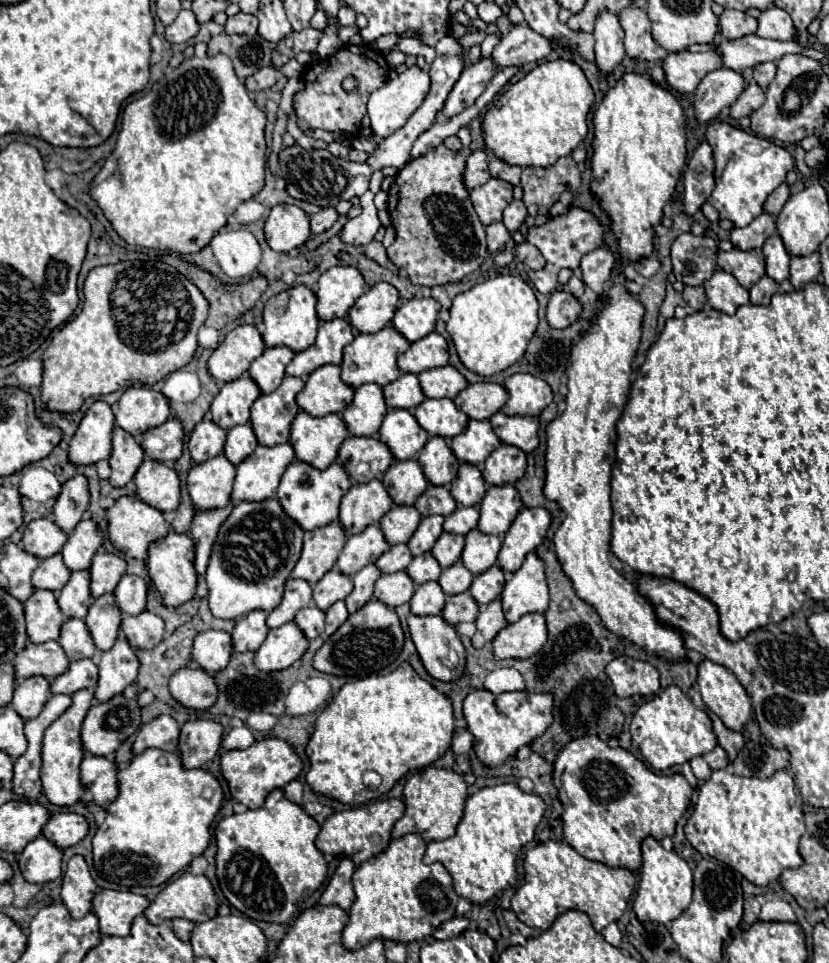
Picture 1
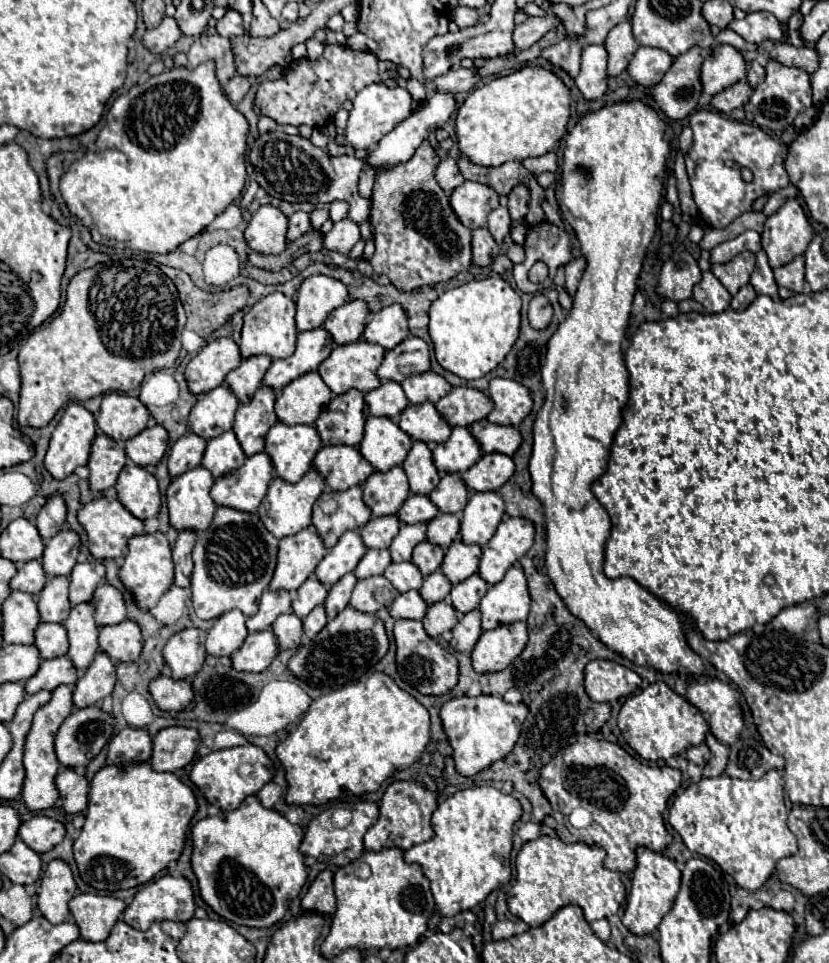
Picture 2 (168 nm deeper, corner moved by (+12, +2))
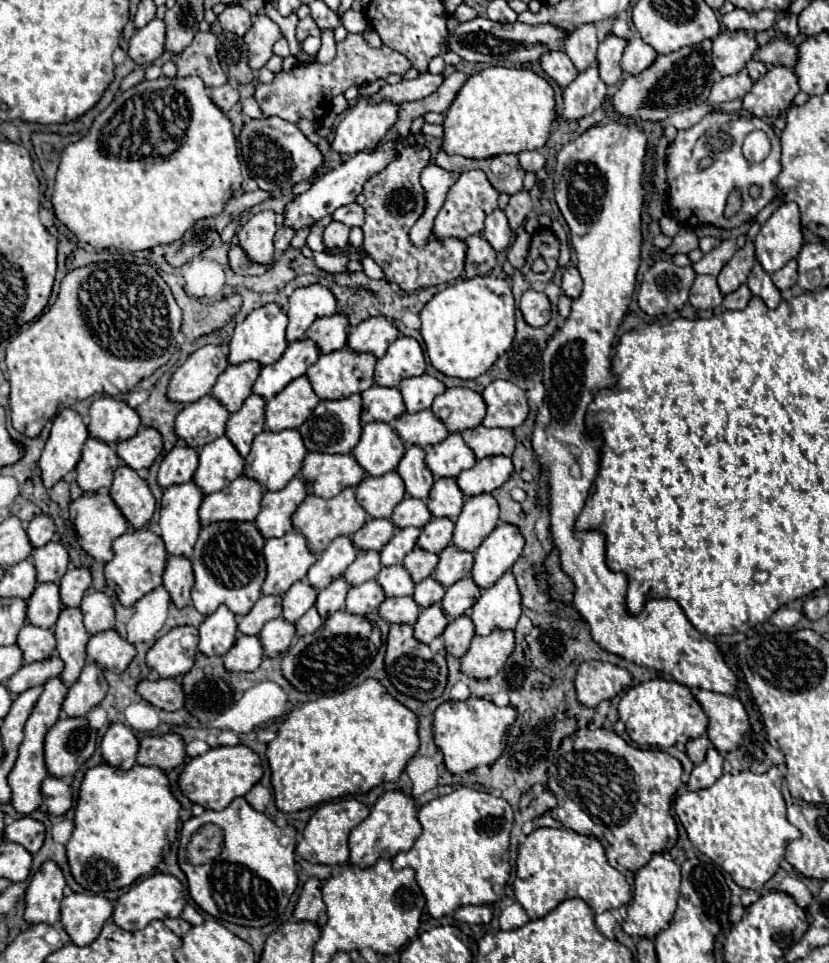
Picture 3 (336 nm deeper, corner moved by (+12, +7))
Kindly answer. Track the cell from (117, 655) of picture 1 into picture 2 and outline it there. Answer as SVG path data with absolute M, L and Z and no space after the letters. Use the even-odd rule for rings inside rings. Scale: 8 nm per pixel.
M98 652L92 666L78 678L72 702L76 708L94 706L102 698L112 694L114 684L116 684L116 668L104 652Z

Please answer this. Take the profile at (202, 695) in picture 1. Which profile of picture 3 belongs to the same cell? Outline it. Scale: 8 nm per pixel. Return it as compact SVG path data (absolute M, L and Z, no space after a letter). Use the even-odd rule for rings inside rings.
M146 679L138 683L136 691L142 695L142 699L164 711L178 711L184 705L184 691L176 679Z

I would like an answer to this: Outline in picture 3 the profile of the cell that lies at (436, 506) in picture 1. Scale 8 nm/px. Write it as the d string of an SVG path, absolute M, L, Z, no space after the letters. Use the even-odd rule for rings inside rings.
M406 495L396 505L394 515L392 515L392 521L398 529L404 529L404 527L420 527L422 529L430 519L432 519L432 513L426 507L426 503L422 499L410 497L410 495Z

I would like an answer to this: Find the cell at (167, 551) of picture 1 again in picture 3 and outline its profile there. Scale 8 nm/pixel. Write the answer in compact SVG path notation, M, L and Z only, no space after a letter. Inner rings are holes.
M134 529L134 531L120 535L118 539L114 539L112 549L114 549L114 557L106 563L104 577L106 577L106 583L112 585L120 603L124 603L124 607L134 605L146 593L150 593L162 585L162 573L166 567L168 551L164 547L164 541L160 539L160 535L156 535L148 529Z

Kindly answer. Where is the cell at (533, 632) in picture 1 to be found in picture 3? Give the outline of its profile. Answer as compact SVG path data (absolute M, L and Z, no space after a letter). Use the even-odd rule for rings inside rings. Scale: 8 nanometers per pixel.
M492 631L486 637L476 635L470 643L468 653L462 657L462 671L474 679L494 677L504 667L506 659L512 655L512 651L514 651L514 631Z

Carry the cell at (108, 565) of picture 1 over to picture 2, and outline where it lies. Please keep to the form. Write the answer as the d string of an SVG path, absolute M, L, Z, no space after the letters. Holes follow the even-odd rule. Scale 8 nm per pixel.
M98 560L76 564L70 574L70 594L68 594L72 606L82 604L82 602L90 602L98 582L104 580L104 574L106 574L106 568Z

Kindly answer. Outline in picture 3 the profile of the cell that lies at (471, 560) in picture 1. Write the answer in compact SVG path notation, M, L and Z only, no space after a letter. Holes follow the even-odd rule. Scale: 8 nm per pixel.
M448 545L440 553L440 561L436 567L436 579L444 585L450 587L452 583L464 579L474 565L474 555L470 551L460 551L454 545Z

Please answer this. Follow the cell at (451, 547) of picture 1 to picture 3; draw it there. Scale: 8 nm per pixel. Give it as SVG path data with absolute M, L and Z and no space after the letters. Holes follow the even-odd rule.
M414 547L404 559L404 567L412 575L414 583L420 583L422 579L430 577L432 571L436 569L436 565L438 565L438 555L430 553L430 551L424 551L420 547Z

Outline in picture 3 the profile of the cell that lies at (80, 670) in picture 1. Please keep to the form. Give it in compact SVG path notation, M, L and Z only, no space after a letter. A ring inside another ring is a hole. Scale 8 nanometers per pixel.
M52 655L52 657L44 659L44 661L34 661L34 663L22 665L22 669L16 675L10 677L8 691L12 695L16 695L16 693L28 691L30 687L44 685L48 679L60 677L62 669L64 669L64 661L58 655Z

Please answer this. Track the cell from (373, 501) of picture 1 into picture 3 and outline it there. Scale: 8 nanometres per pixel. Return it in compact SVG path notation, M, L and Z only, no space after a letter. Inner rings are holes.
M346 487L340 495L336 495L332 499L324 499L324 497L318 497L318 495L310 493L304 499L304 503L296 509L296 515L292 519L294 519L294 527L300 529L306 535L308 547L316 555L322 555L328 549L328 545L332 543L334 537L338 537L338 535L348 535L348 537L354 535L368 521L368 513L356 501L354 489L352 487Z

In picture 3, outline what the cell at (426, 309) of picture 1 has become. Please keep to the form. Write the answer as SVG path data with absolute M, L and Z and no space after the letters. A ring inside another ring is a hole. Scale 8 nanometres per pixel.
M376 315L350 329L348 347L352 347L354 351L368 351L374 353L376 357L382 357L388 345L398 339L398 335L400 331L392 319Z

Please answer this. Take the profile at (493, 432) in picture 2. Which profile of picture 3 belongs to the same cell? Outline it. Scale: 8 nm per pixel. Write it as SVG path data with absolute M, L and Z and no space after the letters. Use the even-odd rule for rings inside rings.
M478 425L474 429L466 429L462 435L468 447L472 447L476 459L484 459L488 455L510 457L516 447L516 439L510 429L488 429L484 425Z

